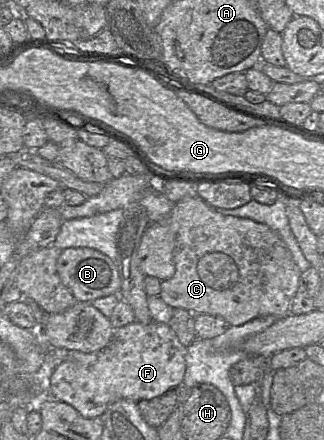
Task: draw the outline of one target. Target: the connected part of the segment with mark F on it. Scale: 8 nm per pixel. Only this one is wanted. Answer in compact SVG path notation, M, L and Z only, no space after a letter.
M134 321L115 329L103 349L83 353L69 351L56 366L48 385L48 395L75 408L84 418L93 419L115 402L154 399L183 383L187 347L182 345L168 324Z

